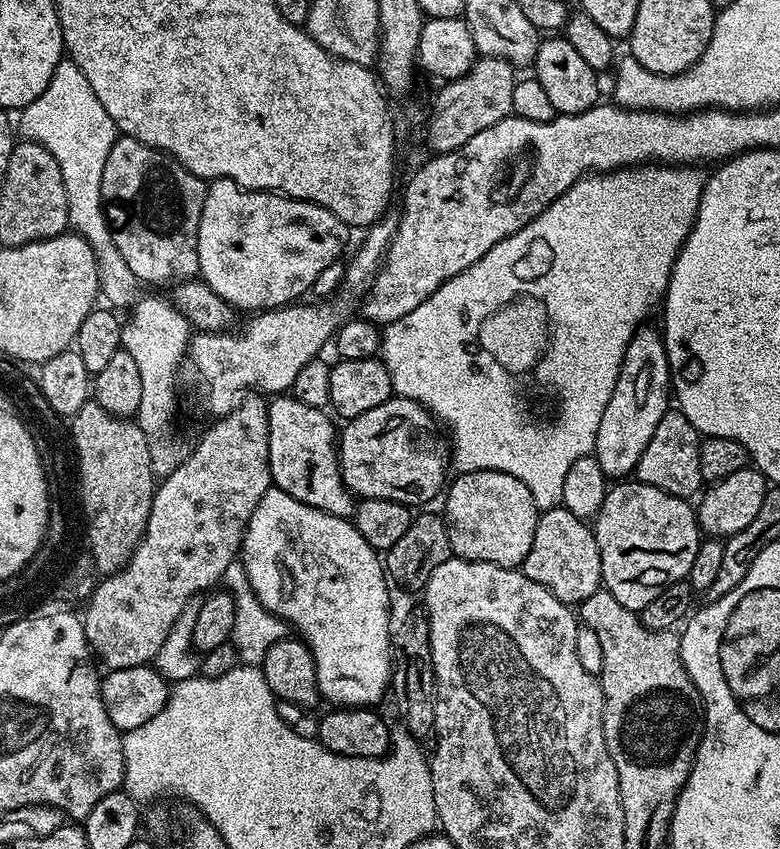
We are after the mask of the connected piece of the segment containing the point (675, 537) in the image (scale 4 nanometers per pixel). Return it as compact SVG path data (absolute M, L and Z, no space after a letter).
M635 478L613 483L607 489L600 511L594 517L594 531L602 562L600 578L603 587L614 594L618 603L633 610L642 609L649 602L654 602L658 594L687 577L690 566L694 566L694 554L698 554L702 539L693 505L685 497L658 490L658 486L644 484Z

